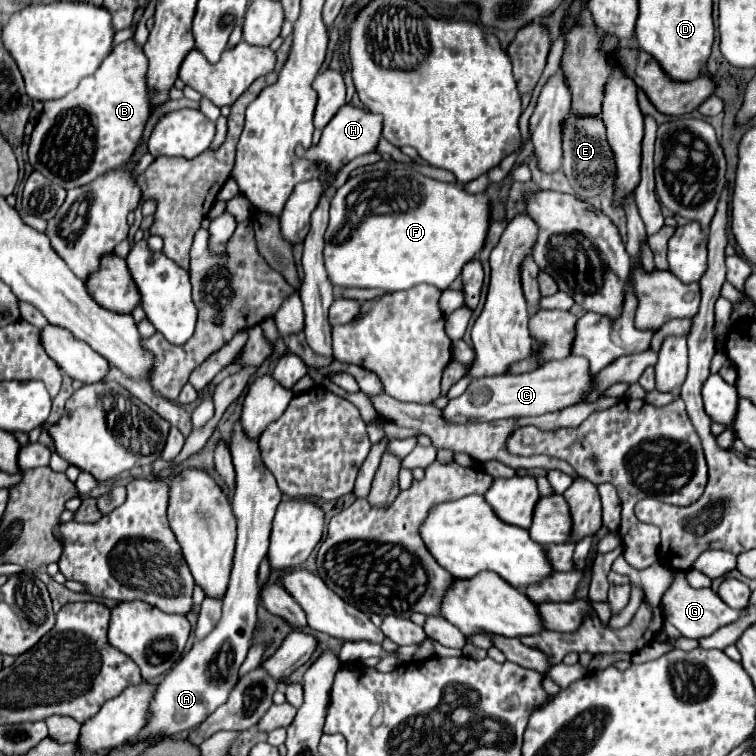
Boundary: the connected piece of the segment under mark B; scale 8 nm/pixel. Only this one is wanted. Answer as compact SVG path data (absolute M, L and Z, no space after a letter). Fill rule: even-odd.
M130 38L118 44L106 56L100 68L92 76L84 78L76 90L72 90L64 98L44 102L44 110L36 122L28 148L28 158L32 168L50 178L54 184L60 184L64 190L70 190L86 186L96 178L104 176L106 172L120 168L124 160L128 162L128 158L134 154L142 138L146 120L150 116L150 106L146 96L146 72L148 72L148 58L144 56L142 46L136 44L134 38Z

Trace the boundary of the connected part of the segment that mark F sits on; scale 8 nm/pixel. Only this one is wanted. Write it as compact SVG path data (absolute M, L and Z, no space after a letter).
M396 168L396 170L370 170L370 172L360 172L360 174L352 174L332 196L330 202L330 222L324 234L326 246L324 246L324 264L326 264L326 272L328 272L328 280L334 286L342 286L342 288L380 288L386 292L396 292L396 290L408 290L416 284L432 284L440 290L446 290L454 278L460 274L462 266L472 260L484 244L486 238L486 230L488 230L488 196L486 194L468 194L462 190L462 186L458 184L448 184L448 182L440 182L434 178L428 178L424 174L412 172L410 168Z

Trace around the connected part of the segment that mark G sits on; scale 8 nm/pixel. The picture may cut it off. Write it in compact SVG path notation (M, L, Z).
M670 570L674 580L672 584L666 588L666 592L662 594L660 600L660 608L664 614L664 620L670 622L674 628L680 630L680 634L684 638L700 638L700 636L710 636L718 626L730 624L734 620L738 620L741 616L748 614L748 608L742 610L734 610L728 604L724 604L720 600L718 594L714 594L710 588L692 588L686 580L686 572L680 570Z

